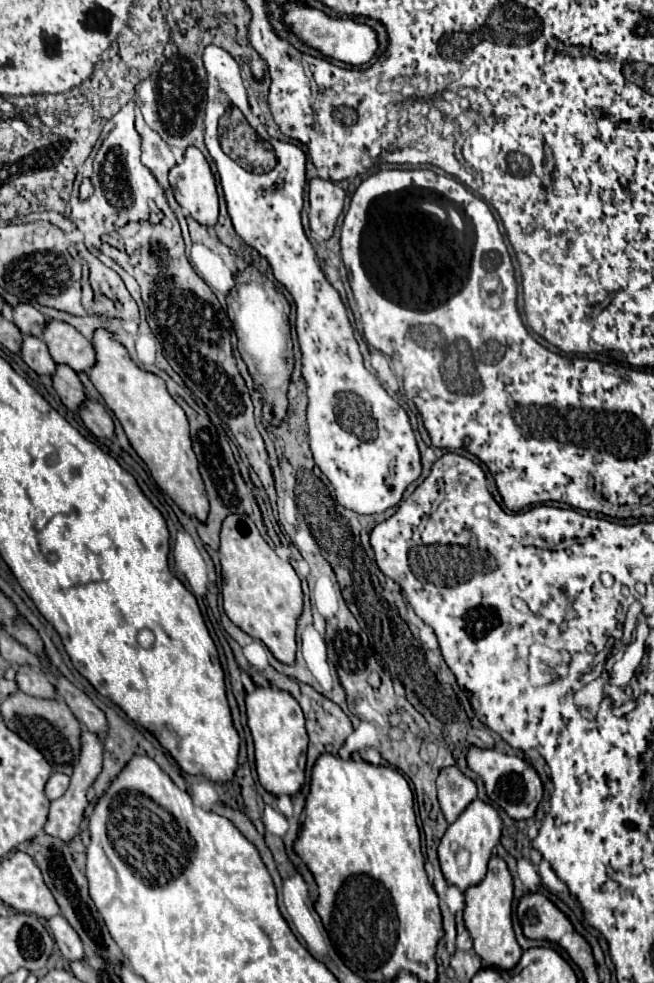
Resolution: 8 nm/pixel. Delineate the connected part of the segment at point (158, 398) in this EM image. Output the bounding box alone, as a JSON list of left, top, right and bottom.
[90,331,210,523]

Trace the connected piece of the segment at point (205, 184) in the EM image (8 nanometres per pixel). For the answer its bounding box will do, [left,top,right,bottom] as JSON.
[168,145,218,225]

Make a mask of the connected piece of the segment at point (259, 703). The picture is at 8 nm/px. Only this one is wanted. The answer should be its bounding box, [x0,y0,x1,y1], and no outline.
[246,687,308,797]

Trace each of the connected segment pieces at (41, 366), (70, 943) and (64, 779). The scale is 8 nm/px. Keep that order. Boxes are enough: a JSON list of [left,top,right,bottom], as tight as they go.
[[22,337,56,377],[48,915,86,961],[46,773,70,799]]

